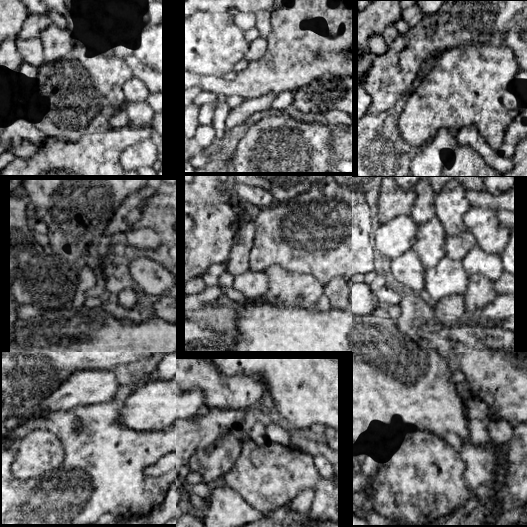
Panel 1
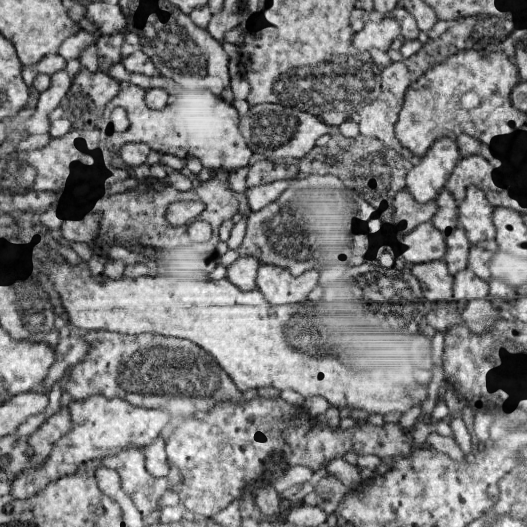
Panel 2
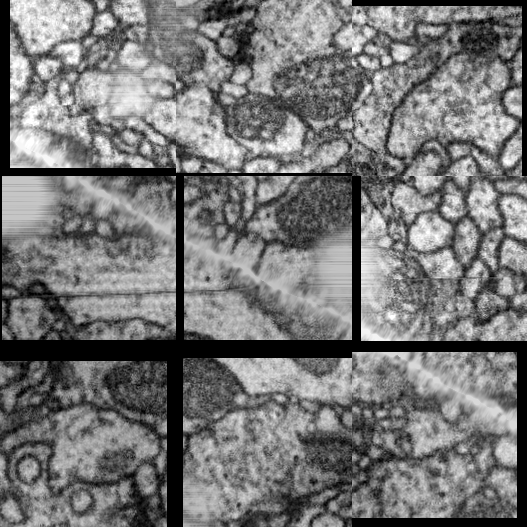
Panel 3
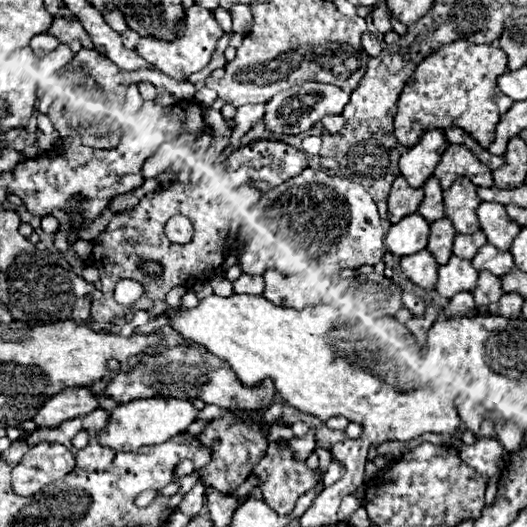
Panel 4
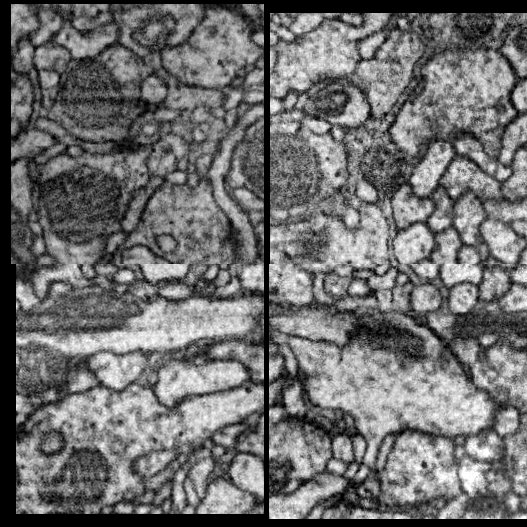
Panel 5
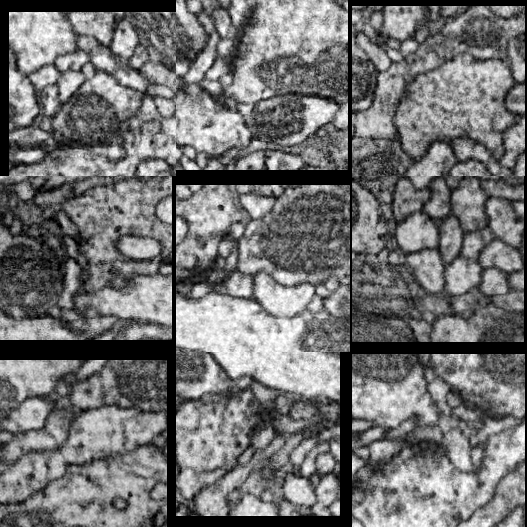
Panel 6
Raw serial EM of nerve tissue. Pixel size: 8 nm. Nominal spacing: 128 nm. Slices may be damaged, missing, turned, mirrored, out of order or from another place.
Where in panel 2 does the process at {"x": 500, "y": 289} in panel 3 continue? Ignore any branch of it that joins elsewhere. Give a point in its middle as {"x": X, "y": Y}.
{"x": 498, "y": 289}

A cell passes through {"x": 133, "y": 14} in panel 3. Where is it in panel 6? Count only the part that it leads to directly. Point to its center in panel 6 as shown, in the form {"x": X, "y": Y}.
{"x": 100, "y": 23}

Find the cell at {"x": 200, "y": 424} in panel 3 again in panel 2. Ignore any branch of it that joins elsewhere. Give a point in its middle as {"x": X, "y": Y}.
{"x": 148, "y": 370}

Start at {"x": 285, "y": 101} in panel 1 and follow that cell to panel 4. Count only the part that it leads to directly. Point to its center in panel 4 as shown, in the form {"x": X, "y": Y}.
{"x": 246, "y": 116}

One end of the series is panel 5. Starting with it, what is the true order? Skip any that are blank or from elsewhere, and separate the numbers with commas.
5, 1, 4, 6, 2, 3

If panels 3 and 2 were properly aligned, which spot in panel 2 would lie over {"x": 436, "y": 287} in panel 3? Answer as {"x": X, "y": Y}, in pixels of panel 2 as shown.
{"x": 433, "y": 301}

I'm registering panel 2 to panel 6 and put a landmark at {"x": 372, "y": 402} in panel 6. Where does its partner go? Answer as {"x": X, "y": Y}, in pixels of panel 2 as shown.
{"x": 375, "y": 400}

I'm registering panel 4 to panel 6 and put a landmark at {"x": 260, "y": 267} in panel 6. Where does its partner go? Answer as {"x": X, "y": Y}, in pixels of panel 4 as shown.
{"x": 269, "y": 260}

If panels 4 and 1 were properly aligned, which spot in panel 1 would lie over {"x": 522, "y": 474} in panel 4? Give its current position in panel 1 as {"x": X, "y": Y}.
{"x": 516, "y": 468}

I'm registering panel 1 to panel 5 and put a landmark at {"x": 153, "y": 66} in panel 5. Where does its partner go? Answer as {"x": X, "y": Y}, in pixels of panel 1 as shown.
{"x": 129, "y": 62}

